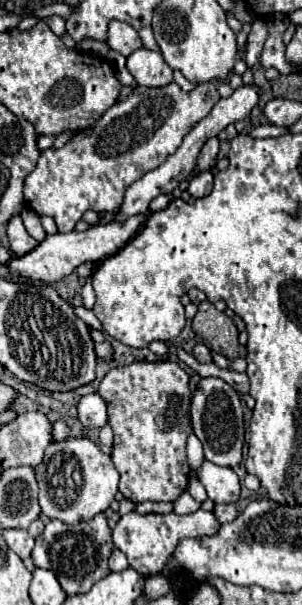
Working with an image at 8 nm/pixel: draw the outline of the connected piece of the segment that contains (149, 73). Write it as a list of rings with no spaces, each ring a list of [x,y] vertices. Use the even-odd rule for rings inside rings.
[[[139,48],[127,58],[127,70],[133,74],[137,84],[147,88],[161,88],[173,82],[173,70],[163,60],[161,52]]]

